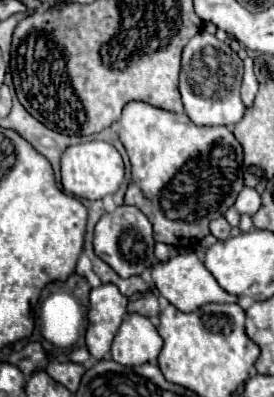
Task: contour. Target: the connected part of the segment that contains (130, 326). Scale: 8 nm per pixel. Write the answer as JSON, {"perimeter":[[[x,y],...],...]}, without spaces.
{"perimeter":[[[128,314],[112,342],[112,358],[124,366],[157,365],[162,338],[156,326],[142,314]]]}

